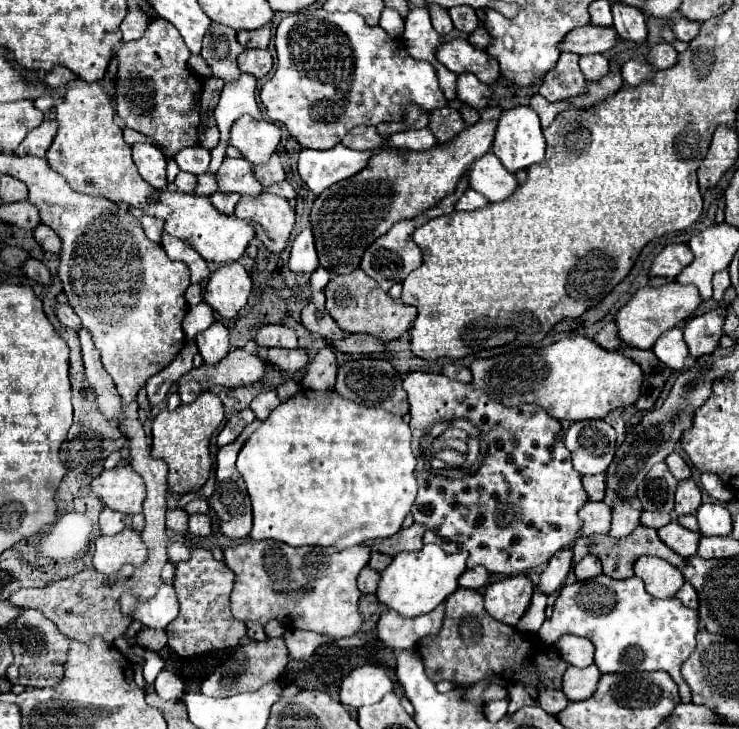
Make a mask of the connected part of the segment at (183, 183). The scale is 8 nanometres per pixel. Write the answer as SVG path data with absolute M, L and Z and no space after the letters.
M180 171L178 175L176 175L176 179L174 179L174 185L176 185L176 189L178 191L182 191L182 193L194 193L196 191L196 175L192 175L192 173L186 173L186 171Z

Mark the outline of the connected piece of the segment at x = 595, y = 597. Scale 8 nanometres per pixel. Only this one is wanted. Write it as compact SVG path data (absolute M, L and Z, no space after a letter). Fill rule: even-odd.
M598 575L588 581L576 581L560 589L554 613L542 623L538 637L552 645L564 633L588 637L594 643L594 663L602 675L660 669L674 679L682 701L690 701L690 689L680 675L680 667L696 647L698 611L684 607L680 599L654 599L644 591L644 583L638 577L616 581Z

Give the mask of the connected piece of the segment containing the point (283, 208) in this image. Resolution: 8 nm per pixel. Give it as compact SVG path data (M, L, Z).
M262 191L258 197L242 197L236 203L234 215L246 219L254 229L256 237L268 247L268 251L280 253L294 227L294 209L284 197Z

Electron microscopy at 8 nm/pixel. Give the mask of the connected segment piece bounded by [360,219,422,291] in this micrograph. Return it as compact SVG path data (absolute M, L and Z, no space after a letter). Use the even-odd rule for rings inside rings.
M406 219L406 221L400 221L400 223L394 223L392 229L382 235L380 239L376 239L362 255L362 263L360 263L360 269L370 275L372 279L378 281L378 285L388 291L394 283L402 281L412 269L416 269L420 263L422 263L422 253L420 249L412 243L412 233L416 229L418 221L416 219Z

